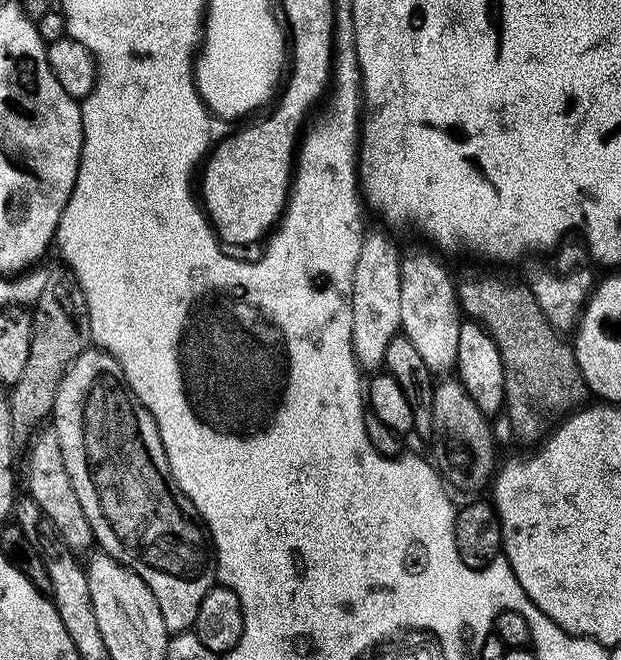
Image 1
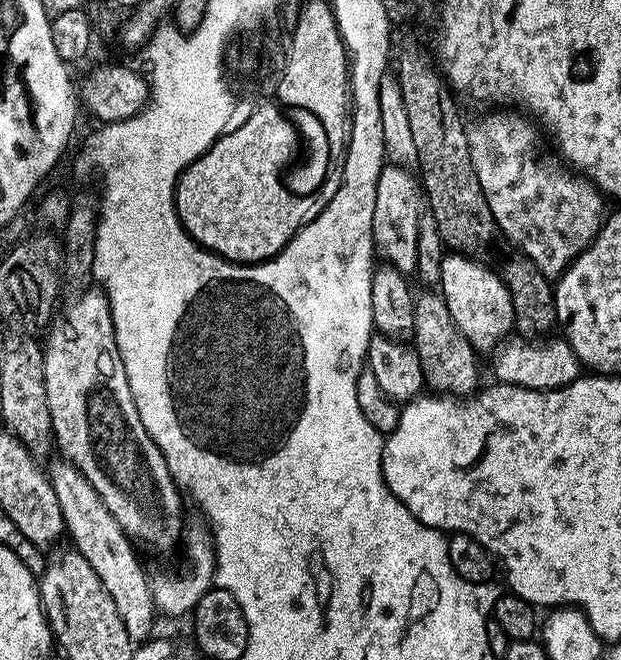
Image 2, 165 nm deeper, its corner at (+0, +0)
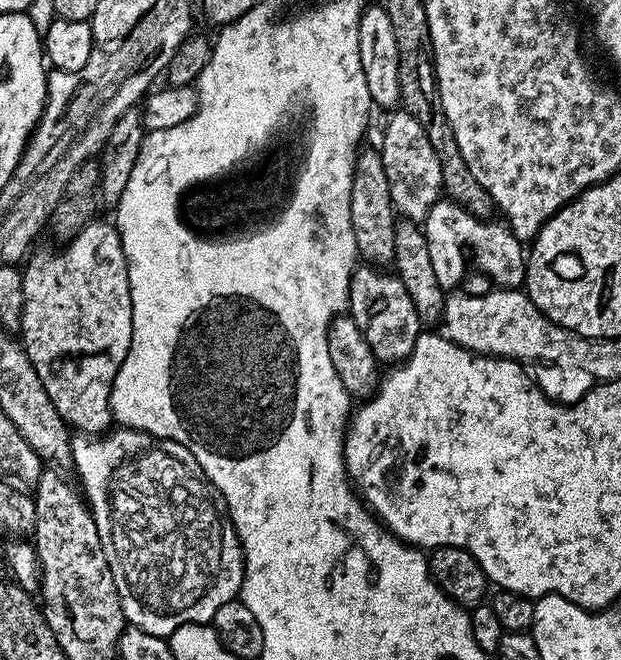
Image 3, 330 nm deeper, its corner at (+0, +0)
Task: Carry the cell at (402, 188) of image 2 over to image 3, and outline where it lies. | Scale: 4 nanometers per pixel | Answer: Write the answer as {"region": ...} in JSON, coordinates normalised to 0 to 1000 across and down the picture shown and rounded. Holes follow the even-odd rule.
{"region":[[[638,167],[630,171],[618,194],[618,214],[609,218],[615,252],[622,255],[622,270],[628,276],[631,314],[652,333],[680,336],[686,324],[712,297],[712,255],[686,197],[673,191],[673,179],[659,170]]]}

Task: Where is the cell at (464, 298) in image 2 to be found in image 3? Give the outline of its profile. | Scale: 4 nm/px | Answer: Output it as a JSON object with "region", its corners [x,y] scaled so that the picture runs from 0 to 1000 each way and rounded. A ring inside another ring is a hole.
{"region":[[[720,300],[704,303],[680,335],[683,359],[692,373],[692,398],[699,403],[699,415],[705,427],[718,439],[736,435],[734,430],[747,418],[747,380],[755,376],[767,400],[794,424],[794,432],[805,436],[836,438],[844,427],[850,408],[845,371],[818,344],[816,338],[791,339],[786,330],[757,324],[749,315],[739,315]]]}

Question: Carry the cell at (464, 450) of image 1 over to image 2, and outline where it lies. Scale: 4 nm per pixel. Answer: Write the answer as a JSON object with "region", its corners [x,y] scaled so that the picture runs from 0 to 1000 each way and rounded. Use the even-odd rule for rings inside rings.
{"region":[[[696,439],[670,448],[662,514],[680,548],[683,580],[697,595],[754,603],[768,592],[775,580],[773,558],[767,553],[770,535],[741,505],[738,494],[731,494],[731,482],[725,482],[725,470],[718,470],[718,458],[707,441]]]}

